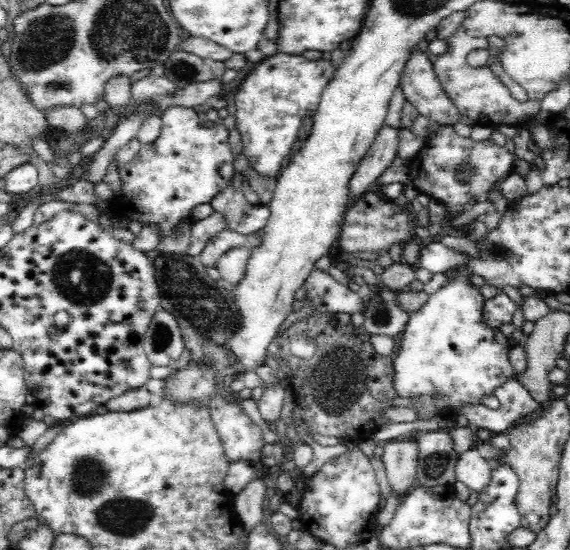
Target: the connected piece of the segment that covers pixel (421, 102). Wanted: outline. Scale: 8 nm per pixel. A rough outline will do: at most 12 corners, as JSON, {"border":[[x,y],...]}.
{"border":[[414,48],[399,86],[421,119],[454,126],[461,115],[429,52]]}

